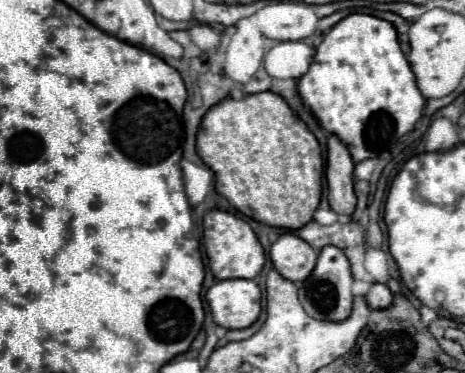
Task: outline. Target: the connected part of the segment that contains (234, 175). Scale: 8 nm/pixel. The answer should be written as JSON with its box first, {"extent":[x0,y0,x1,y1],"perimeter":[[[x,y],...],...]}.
{"extent":[196,91,322,229],"perimeter":[[[262,91],[244,95],[240,99],[226,97],[224,101],[212,105],[202,117],[196,137],[196,151],[200,159],[214,171],[216,191],[246,217],[284,229],[304,227],[312,219],[322,193],[322,151],[306,123],[294,115],[294,111],[280,95]]]}

